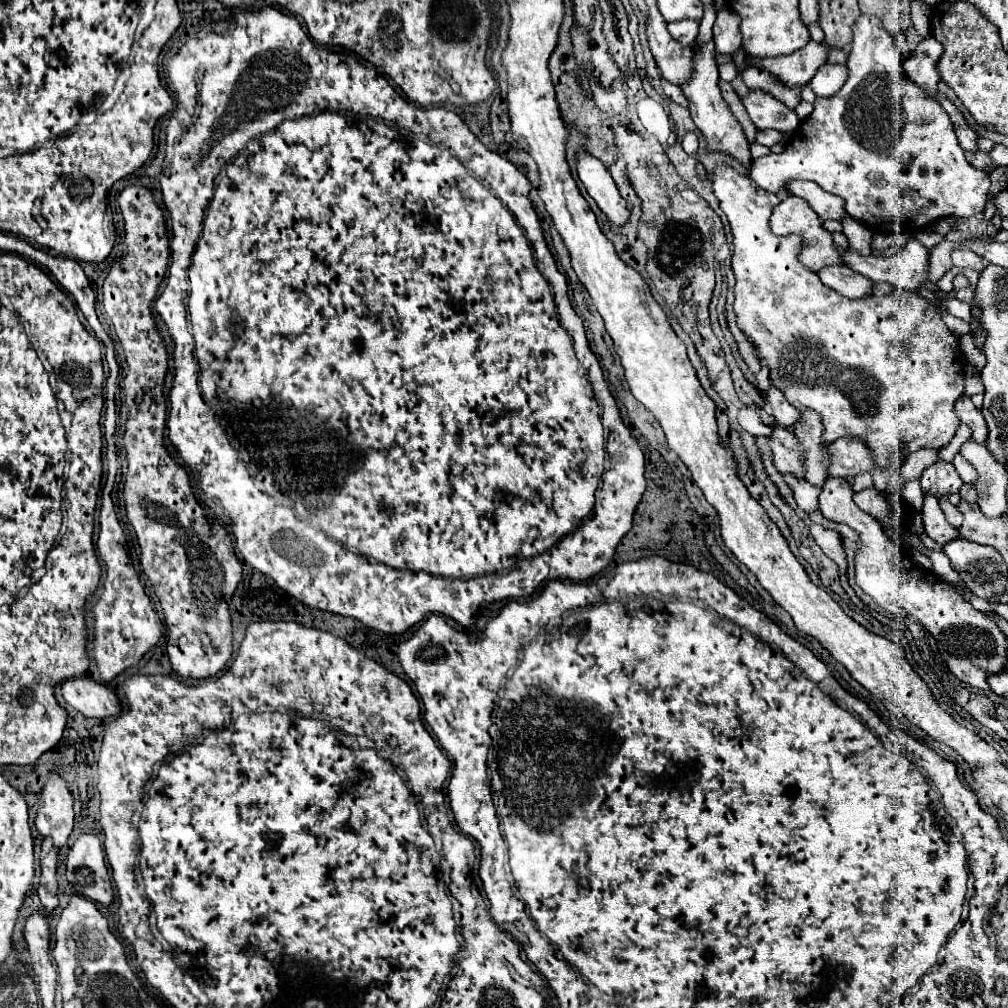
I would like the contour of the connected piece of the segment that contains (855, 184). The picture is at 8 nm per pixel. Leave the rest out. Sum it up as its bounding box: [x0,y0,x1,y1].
[753,16,989,232]

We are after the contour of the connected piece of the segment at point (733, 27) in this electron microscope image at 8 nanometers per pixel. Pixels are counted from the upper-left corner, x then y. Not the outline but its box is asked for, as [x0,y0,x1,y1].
[713,6,741,56]

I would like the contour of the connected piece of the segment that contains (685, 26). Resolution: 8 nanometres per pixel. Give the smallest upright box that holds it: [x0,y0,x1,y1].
[667,18,699,46]

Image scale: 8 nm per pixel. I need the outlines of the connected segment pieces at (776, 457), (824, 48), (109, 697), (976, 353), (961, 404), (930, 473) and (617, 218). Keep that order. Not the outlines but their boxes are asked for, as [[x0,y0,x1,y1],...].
[[771,426,803,480],[753,40,829,86],[61,676,121,718],[959,334,986,371],[955,396,989,444],[921,462,963,498],[577,150,631,226]]

